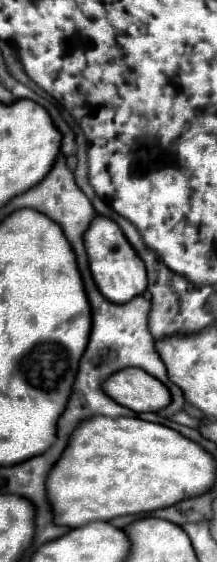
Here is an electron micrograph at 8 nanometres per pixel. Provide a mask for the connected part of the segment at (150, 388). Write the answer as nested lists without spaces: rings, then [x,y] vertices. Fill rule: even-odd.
[[[123,368],[111,374],[101,388],[117,404],[137,414],[157,412],[171,402],[169,390],[141,368]]]

